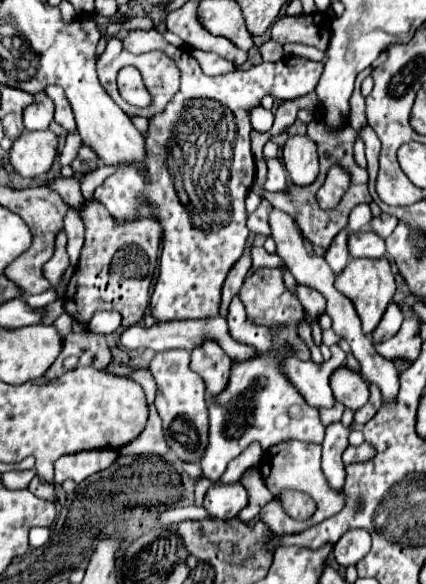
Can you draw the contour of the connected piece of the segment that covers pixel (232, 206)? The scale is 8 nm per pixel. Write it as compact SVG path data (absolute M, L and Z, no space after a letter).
M155 28L129 32L127 50L131 54L143 54L151 50L165 52L171 60L175 60L181 72L181 88L165 106L165 110L149 120L149 130L145 134L145 172L131 164L117 168L117 172L95 190L93 200L103 204L115 220L139 220L139 208L147 208L151 216L161 224L163 252L159 257L159 278L151 294L151 314L157 322L181 318L213 318L219 314L225 276L243 254L249 234L245 224L245 198L255 182L255 158L249 138L253 128L249 122L249 112L261 104L265 92L271 92L273 96L284 96L284 100L293 100L313 92L323 72L323 62L313 62L301 56L283 56L277 62L263 62L249 70L207 76L187 48L167 44Z

